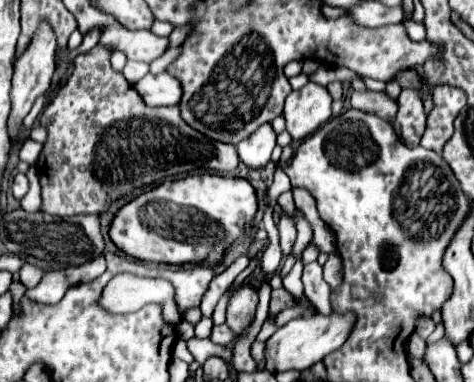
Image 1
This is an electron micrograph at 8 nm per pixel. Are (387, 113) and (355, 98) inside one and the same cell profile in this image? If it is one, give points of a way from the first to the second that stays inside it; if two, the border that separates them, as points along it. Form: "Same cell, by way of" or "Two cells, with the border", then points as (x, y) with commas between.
Same cell, by way of (372, 106)

